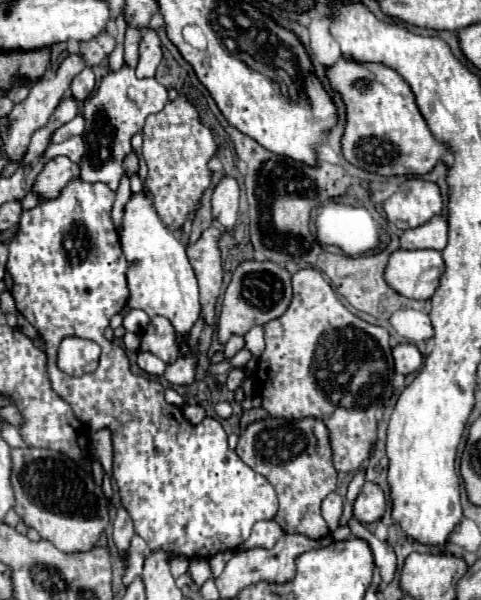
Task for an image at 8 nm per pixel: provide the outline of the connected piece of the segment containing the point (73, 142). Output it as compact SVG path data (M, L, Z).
M72 136L60 144L50 144L48 150L44 152L44 160L52 160L56 156L68 156L72 162L82 164L82 156L84 156L84 142L80 136Z

